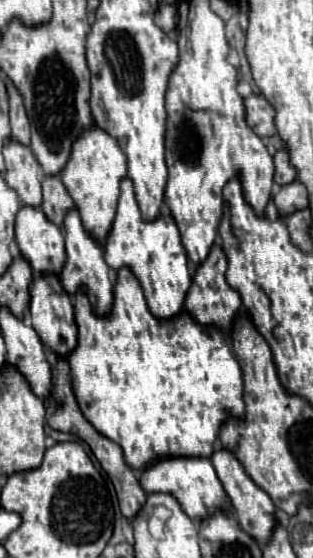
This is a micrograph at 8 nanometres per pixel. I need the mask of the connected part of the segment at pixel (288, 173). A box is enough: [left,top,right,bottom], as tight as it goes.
[273,149,297,185]

